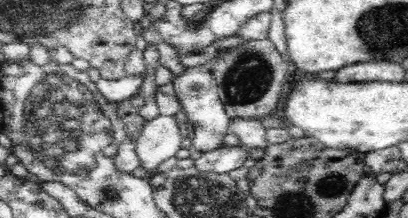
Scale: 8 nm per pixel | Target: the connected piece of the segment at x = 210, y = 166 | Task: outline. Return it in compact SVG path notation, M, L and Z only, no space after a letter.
M241 144L221 146L211 152L203 152L194 160L194 167L203 172L229 173L241 168L249 156L249 150Z

